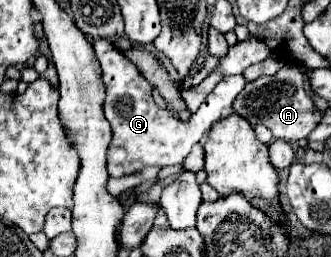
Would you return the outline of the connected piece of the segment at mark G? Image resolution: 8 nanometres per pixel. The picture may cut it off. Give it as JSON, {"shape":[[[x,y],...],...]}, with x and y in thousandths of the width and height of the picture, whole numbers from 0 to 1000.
{"shape":[[[293,152],[281,167],[287,214],[311,268],[311,331],[323,346],[317,377],[317,455],[335,479],[341,541],[335,572],[323,580],[323,665],[335,689],[378,689],[432,665],[450,642],[468,642],[480,658],[505,642],[541,642],[571,603],[577,572],[595,549],[613,549],[625,510],[637,502],[644,471],[662,471],[674,455],[674,424],[698,416],[722,354],[740,339],[734,292],[704,292],[656,323],[656,339],[625,370],[601,432],[553,479],[547,463],[529,463],[517,432],[480,424],[462,393],[456,331],[420,292],[420,268],[360,198],[347,175],[323,152]]]}

